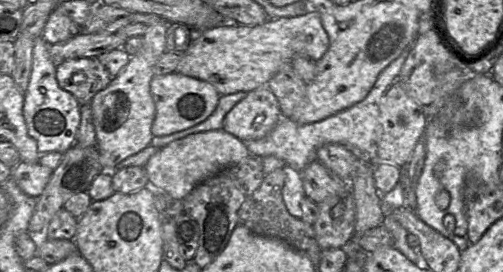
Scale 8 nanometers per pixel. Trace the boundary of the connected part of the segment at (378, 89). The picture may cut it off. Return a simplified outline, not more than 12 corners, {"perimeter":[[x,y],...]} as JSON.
{"perimeter":[[409,49],[380,73],[368,95],[321,121],[284,117],[250,154],[274,156],[297,172],[329,143],[375,159],[380,101]]}

